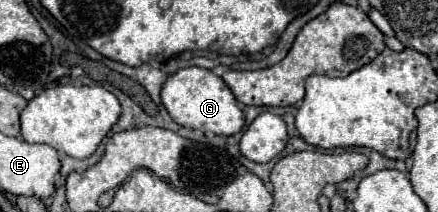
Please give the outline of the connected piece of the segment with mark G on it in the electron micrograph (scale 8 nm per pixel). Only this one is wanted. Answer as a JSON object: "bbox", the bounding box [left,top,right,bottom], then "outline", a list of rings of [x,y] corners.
{"bbox":[161,67,245,136],"outline":[[[185,67],[171,75],[161,89],[161,103],[175,123],[189,129],[205,129],[215,135],[231,136],[239,133],[245,125],[243,111],[225,81],[203,67]]]}

